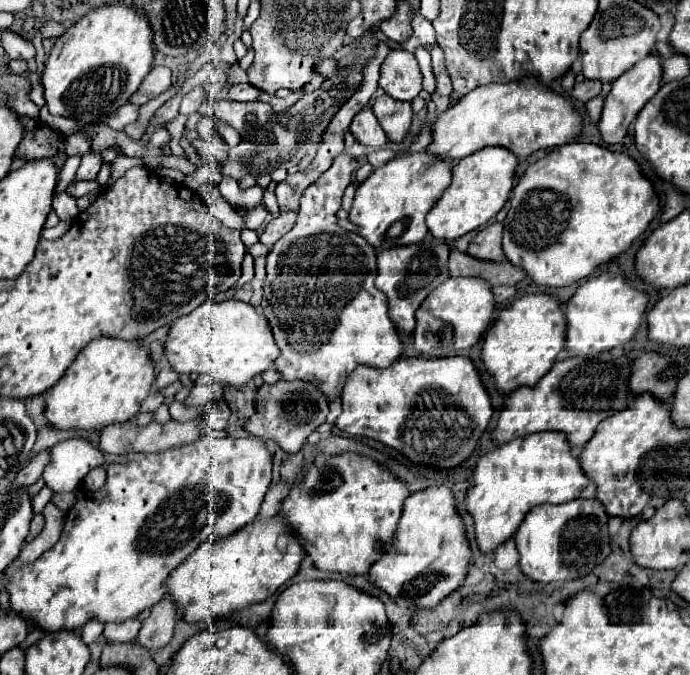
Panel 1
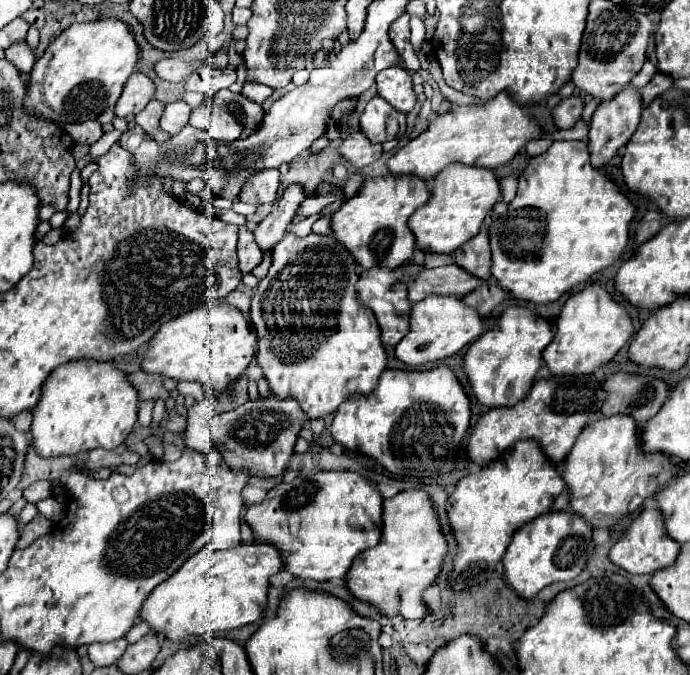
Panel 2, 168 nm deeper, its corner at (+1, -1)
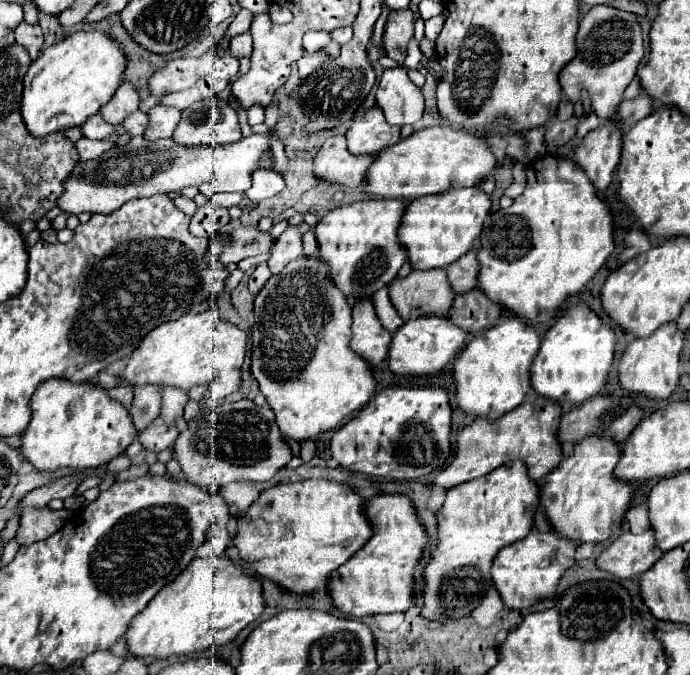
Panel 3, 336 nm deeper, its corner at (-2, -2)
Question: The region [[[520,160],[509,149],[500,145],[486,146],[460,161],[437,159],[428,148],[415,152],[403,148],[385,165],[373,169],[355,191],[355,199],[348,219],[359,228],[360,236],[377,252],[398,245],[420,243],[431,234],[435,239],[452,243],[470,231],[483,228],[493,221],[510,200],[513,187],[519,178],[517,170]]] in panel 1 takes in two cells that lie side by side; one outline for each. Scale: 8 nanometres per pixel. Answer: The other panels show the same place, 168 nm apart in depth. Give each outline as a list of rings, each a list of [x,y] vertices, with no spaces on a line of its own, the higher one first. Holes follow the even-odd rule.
[[[500,145],[486,146],[479,149],[479,152],[472,153],[471,156],[463,160],[454,162],[452,167],[452,181],[443,193],[443,196],[437,200],[431,211],[427,214],[426,224],[428,232],[435,239],[444,240],[452,243],[454,240],[467,235],[470,231],[483,228],[490,221],[493,221],[504,205],[510,200],[513,187],[519,178],[517,170],[520,160],[509,149],[502,148]]]
[[[403,148],[401,153],[387,161],[385,165],[373,169],[367,179],[356,187],[355,199],[353,199],[353,206],[348,213],[348,219],[359,227],[360,236],[363,236],[364,240],[368,241],[368,244],[377,252],[398,245],[424,241],[429,234],[426,224],[427,214],[437,200],[443,196],[448,185],[451,185],[453,166],[454,161],[437,159],[431,152],[428,152],[428,148],[417,153]]]

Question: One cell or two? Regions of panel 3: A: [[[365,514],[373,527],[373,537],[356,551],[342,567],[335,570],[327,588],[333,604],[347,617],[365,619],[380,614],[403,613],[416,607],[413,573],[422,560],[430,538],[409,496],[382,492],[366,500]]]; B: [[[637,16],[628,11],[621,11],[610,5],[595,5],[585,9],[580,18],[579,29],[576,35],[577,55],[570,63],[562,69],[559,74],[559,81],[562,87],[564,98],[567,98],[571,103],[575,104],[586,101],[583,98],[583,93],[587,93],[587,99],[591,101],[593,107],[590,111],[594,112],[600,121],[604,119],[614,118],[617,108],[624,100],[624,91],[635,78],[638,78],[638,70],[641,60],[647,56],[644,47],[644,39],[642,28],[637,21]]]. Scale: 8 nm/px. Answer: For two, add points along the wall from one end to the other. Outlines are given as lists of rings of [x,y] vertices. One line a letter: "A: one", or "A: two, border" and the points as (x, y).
A: one
B: one

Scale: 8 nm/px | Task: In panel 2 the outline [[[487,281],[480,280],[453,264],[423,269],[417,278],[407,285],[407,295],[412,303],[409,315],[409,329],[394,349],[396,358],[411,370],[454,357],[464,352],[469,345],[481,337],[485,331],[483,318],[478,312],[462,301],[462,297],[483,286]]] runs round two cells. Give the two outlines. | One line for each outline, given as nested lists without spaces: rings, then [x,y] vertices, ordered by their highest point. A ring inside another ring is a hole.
[[[453,264],[423,269],[417,278],[407,285],[407,295],[411,303],[421,302],[433,294],[461,298],[472,290],[483,286],[487,281],[480,280]]]
[[[433,294],[421,302],[412,303],[408,334],[396,344],[394,354],[402,364],[413,370],[429,362],[444,362],[464,352],[484,331],[483,318],[476,310],[466,306],[461,298]]]

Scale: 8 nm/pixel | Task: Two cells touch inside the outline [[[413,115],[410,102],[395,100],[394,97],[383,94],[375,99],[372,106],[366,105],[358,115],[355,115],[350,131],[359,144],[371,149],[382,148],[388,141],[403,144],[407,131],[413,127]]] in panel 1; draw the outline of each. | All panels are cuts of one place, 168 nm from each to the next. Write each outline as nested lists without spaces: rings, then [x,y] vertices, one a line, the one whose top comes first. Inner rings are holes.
[[[383,94],[375,99],[372,108],[388,141],[403,144],[407,131],[413,127],[411,103]]]
[[[369,105],[355,115],[350,131],[359,144],[371,147],[371,149],[382,148],[388,143],[386,133],[381,128],[372,106]]]

